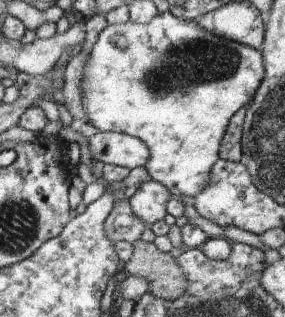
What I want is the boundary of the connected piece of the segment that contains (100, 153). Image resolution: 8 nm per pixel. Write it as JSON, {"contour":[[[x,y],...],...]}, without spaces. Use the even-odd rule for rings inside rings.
{"contour":[[[114,132],[96,133],[88,138],[91,158],[95,162],[126,167],[142,167],[150,159],[148,145],[134,136]]]}

